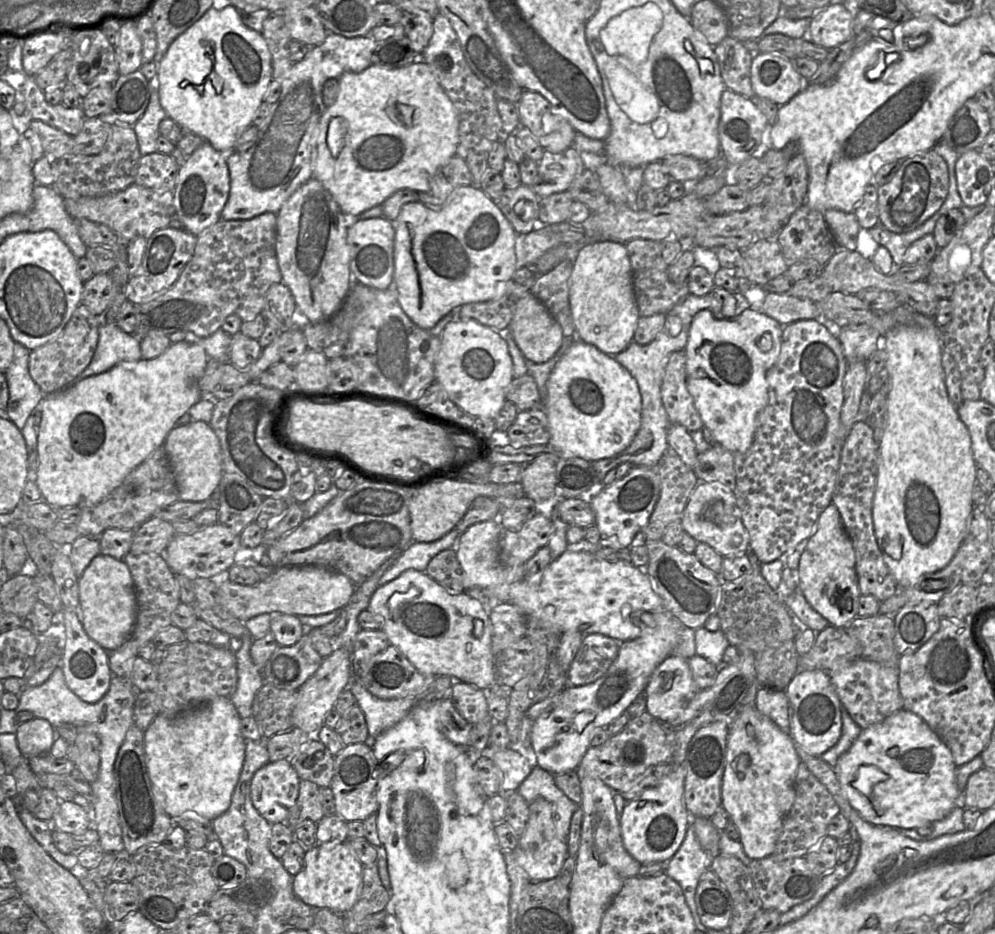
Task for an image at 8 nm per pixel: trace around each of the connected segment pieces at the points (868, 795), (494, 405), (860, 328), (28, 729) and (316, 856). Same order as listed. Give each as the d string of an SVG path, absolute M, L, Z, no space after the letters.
M904 708L863 729L834 767L842 791L864 820L876 826L903 829L916 829L941 820L956 806L962 805L963 792L957 787L956 769L947 745L921 717Z
M453 319L442 334L434 364L435 381L462 411L474 418L495 420L513 380L513 362L508 344L495 329L469 319Z
M866 324L842 327L838 340L848 364L859 361L866 362L877 350L879 336L877 330Z
M38 717L19 724L16 731L18 748L27 758L49 754L56 736L56 728Z
M347 842L306 848L303 868L293 877L293 891L306 905L336 913L349 912L360 896L363 865Z

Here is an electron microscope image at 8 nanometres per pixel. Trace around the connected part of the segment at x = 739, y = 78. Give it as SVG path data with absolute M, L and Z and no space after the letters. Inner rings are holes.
M727 36L713 49L718 58L721 76L728 90L753 99L751 64L754 54L742 42Z

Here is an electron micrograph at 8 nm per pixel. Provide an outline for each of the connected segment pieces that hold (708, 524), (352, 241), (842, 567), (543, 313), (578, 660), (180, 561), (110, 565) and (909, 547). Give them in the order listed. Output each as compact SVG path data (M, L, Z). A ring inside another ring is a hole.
M699 482L693 490L684 510L681 524L686 533L697 543L711 546L721 556L747 554L750 538L737 505L734 491L719 482Z
M385 217L353 219L347 229L350 270L354 281L368 287L386 290L392 284L394 271L394 223Z
M831 503L820 514L813 534L800 556L799 590L807 602L823 616L830 625L847 629L858 617L861 596L855 570L855 551L845 531L837 507Z
M531 293L516 302L509 329L526 361L534 363L553 358L565 339L557 320Z
M599 633L584 635L567 671L569 685L587 685L603 676L616 659L619 646L616 639Z
M217 522L200 527L193 534L176 534L164 550L163 558L174 574L181 574L190 580L210 579L228 570L235 563L235 555L241 548L240 535L235 535L227 526Z
M97 555L78 578L78 587L82 625L87 635L107 651L119 648L132 635L137 620L135 585L124 560Z
M898 325L886 333L885 351L887 360L885 368L888 372L891 388L886 396L886 424L882 439L878 447L878 471L875 494L873 499L873 524L877 544L883 560L895 578L900 589L915 586L920 578L945 568L957 553L962 541L966 537L971 521L972 489L976 481L977 464L974 461L969 432L957 414L957 408L948 397L945 386L945 375L941 364L943 347L942 329L937 326L916 327Z

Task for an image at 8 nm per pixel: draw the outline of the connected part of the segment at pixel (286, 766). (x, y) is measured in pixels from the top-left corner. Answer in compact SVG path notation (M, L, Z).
M268 762L251 780L250 796L255 809L270 824L287 822L299 795L300 780L291 762Z

